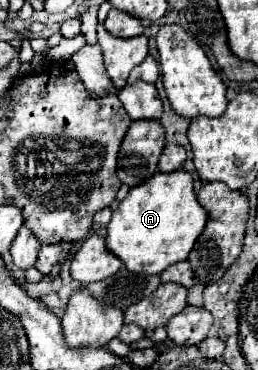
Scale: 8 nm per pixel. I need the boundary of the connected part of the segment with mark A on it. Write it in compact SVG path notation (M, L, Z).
M184 169L172 173L154 173L148 181L130 189L120 207L112 213L108 223L106 247L114 253L128 271L160 275L172 263L184 261L192 251L200 231L204 229L206 215L200 207L192 175Z

